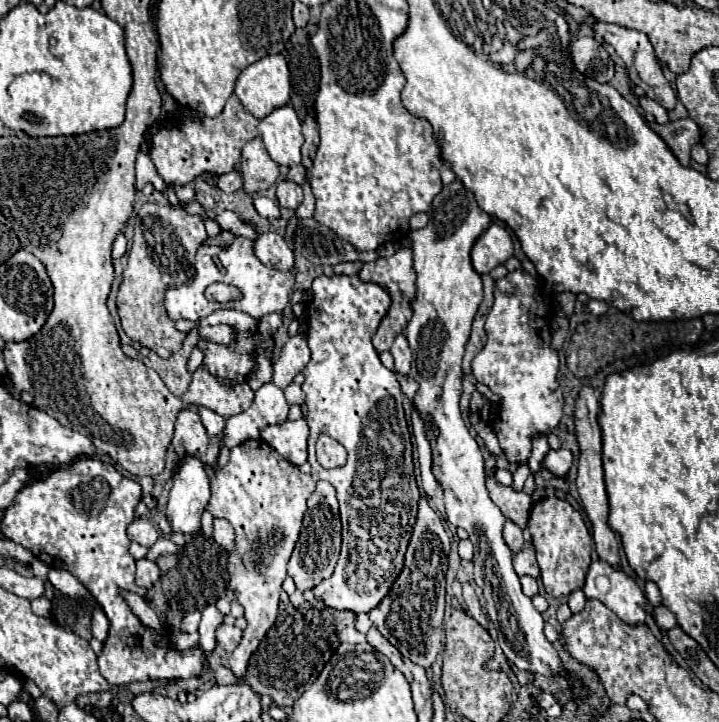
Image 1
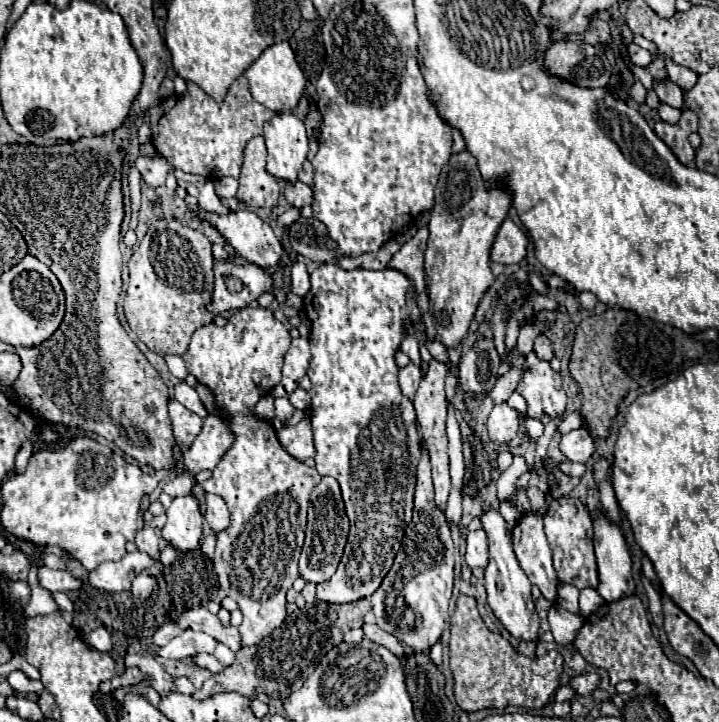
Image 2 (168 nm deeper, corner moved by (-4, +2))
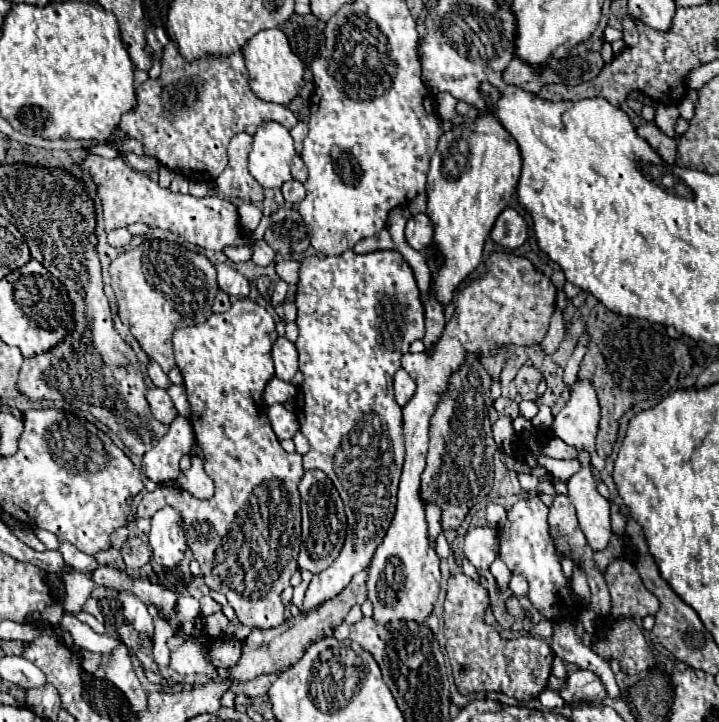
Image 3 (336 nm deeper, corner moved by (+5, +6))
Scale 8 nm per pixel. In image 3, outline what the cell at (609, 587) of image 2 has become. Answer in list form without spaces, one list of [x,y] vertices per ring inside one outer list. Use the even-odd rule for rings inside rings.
[[[582,451],[578,461],[582,469],[568,481],[568,497],[578,511],[578,521],[588,539],[588,545],[594,551],[602,551],[612,537],[610,503],[596,491],[590,453]]]

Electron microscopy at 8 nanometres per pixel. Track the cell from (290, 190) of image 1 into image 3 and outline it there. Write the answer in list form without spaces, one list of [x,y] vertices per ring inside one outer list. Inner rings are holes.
[[[292,179],[286,185],[282,185],[282,195],[284,195],[284,199],[288,203],[300,203],[304,199],[304,195],[306,195],[306,189],[304,189],[304,185],[300,181]]]

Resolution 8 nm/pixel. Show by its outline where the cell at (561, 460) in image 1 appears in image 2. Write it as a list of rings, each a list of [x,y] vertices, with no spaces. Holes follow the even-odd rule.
[[[577,429],[577,431],[563,435],[559,449],[569,461],[577,461],[577,463],[585,463],[595,451],[593,439],[585,429]]]

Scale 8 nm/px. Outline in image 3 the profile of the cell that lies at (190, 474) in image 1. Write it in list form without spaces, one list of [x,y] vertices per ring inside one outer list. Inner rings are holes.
[[[172,507],[160,509],[152,517],[152,529],[148,533],[148,539],[154,561],[164,569],[176,567],[186,553],[186,537],[178,511]]]

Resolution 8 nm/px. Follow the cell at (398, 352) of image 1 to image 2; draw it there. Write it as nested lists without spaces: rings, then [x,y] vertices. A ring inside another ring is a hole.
[[[411,361],[407,367],[399,369],[399,385],[401,385],[401,391],[413,399],[417,387],[419,387],[419,381],[421,381],[421,373],[419,373],[419,367]]]

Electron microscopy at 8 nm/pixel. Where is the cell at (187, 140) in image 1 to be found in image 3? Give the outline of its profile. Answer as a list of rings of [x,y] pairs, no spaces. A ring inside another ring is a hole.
[[[170,39],[162,49],[160,77],[144,81],[136,89],[136,95],[138,107],[122,115],[120,129],[128,139],[140,141],[146,155],[156,157],[164,167],[188,179],[214,181],[226,167],[226,147],[236,133],[244,131],[254,135],[256,129],[268,121],[276,121],[286,129],[298,123],[288,107],[262,101],[252,93],[242,49],[226,57],[204,55],[186,61],[176,41]]]

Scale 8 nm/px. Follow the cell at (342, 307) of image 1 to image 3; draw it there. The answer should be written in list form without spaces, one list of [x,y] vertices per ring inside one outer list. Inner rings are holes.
[[[378,249],[362,255],[344,251],[342,255],[330,257],[306,257],[300,267],[296,307],[296,325],[300,333],[296,349],[300,355],[300,371],[304,373],[304,383],[300,387],[304,397],[304,421],[300,431],[310,441],[310,451],[304,455],[304,469],[320,469],[332,479],[348,515],[348,535],[342,553],[326,571],[312,575],[306,589],[302,611],[312,611],[344,591],[350,579],[370,565],[376,547],[390,527],[404,463],[402,409],[394,401],[392,385],[402,355],[408,353],[416,337],[424,337],[424,307],[412,267],[394,249]]]

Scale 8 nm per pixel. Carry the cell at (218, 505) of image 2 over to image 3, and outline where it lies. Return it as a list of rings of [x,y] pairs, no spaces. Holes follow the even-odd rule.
[[[188,453],[188,455],[190,455],[192,465],[190,465],[190,469],[186,469],[186,471],[180,473],[178,483],[182,485],[182,489],[186,489],[188,493],[192,493],[198,499],[212,497],[214,495],[214,483],[206,475],[204,465],[202,465],[202,459],[198,455],[194,455],[194,453]]]

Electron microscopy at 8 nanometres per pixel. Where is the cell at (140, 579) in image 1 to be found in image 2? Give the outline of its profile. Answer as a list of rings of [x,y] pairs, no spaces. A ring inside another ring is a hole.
[[[143,571],[143,573],[139,573],[139,575],[135,577],[135,581],[133,581],[133,589],[131,589],[131,595],[135,597],[137,603],[143,603],[143,601],[151,595],[153,587],[155,587],[155,577]]]

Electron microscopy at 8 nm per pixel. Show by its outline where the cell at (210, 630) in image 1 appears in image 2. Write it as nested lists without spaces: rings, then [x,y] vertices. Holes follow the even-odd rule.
[[[215,647],[213,655],[221,661],[223,667],[227,667],[227,665],[231,665],[231,661],[235,661],[235,653],[229,647]]]

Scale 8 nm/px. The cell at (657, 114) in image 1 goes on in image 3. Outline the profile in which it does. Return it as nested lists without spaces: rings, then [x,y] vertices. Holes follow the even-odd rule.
[[[658,105],[656,109],[656,125],[662,133],[666,133],[668,137],[676,137],[676,131],[674,131],[674,123],[678,119],[678,109],[674,105]]]

